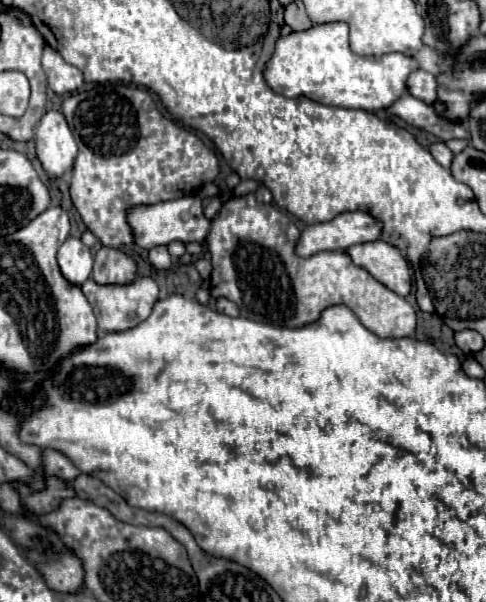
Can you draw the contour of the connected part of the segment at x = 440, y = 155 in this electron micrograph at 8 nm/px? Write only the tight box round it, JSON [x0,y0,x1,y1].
[431,143,453,167]

